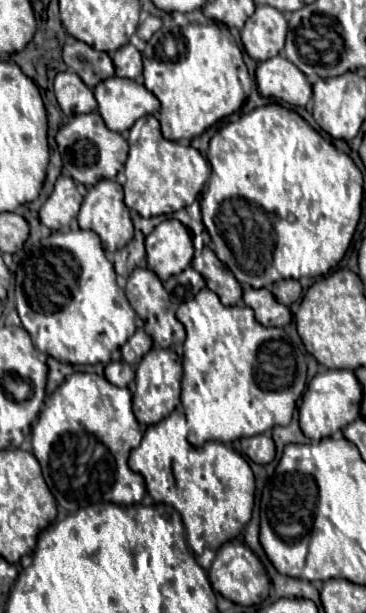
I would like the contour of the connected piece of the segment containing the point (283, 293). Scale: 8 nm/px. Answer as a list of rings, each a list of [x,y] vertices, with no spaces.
[[[279,280],[273,284],[271,292],[279,302],[283,302],[285,306],[291,306],[295,300],[301,298],[301,284],[297,280]]]

